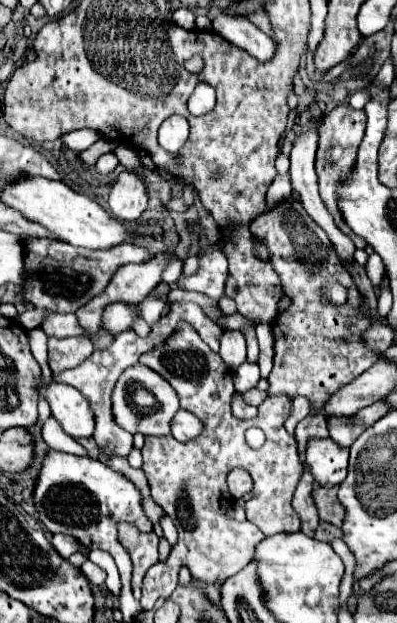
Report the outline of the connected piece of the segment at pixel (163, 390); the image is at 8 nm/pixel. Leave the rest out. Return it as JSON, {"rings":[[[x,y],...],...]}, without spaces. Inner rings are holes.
{"rings":[[[142,363],[128,367],[120,375],[116,389],[112,393],[112,411],[114,411],[116,423],[130,433],[170,435],[170,421],[178,409],[180,409],[180,401],[176,391],[170,387],[170,383]],[[142,395],[148,395],[146,401],[142,399]]]}

